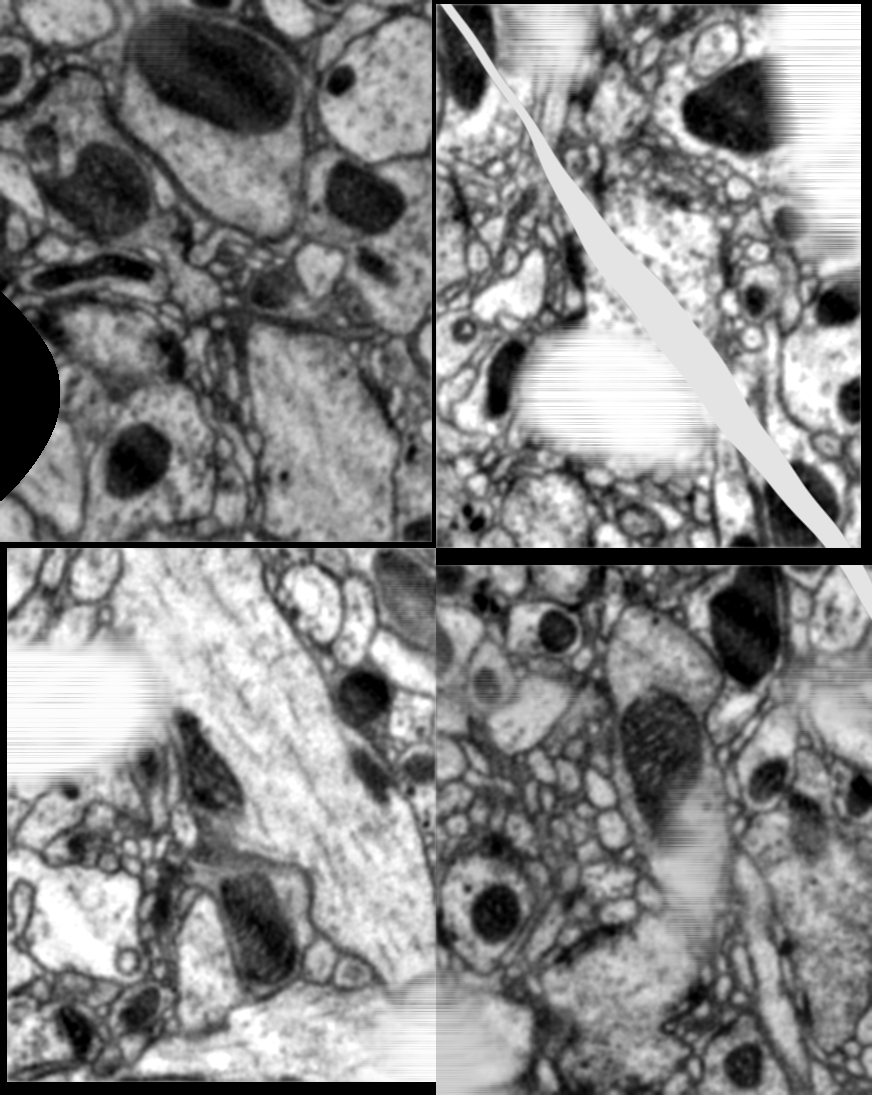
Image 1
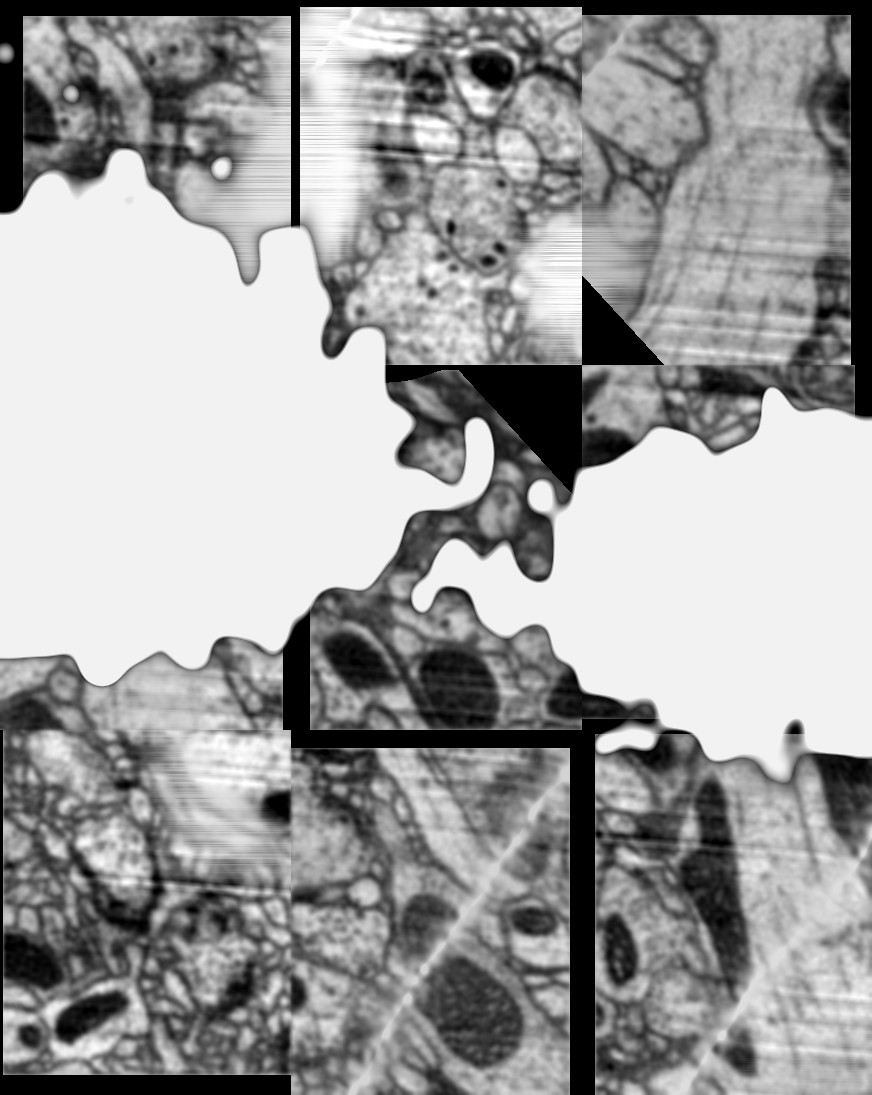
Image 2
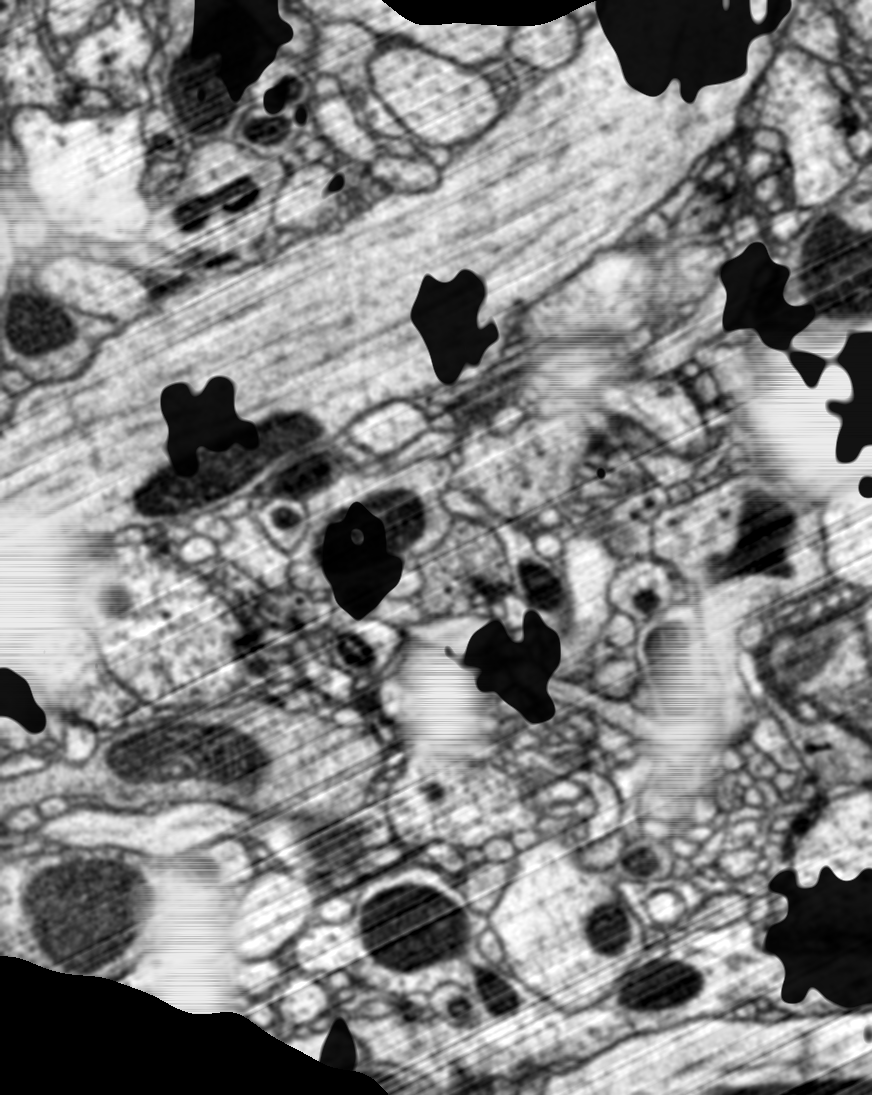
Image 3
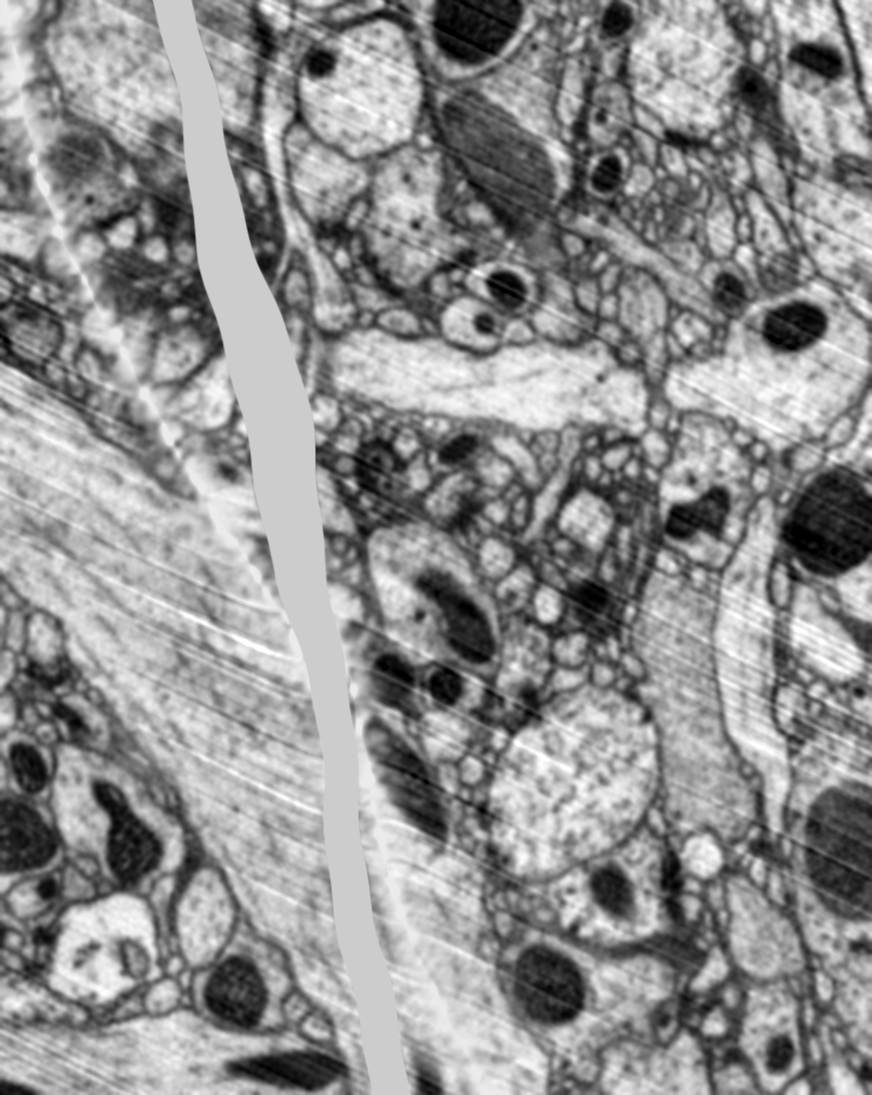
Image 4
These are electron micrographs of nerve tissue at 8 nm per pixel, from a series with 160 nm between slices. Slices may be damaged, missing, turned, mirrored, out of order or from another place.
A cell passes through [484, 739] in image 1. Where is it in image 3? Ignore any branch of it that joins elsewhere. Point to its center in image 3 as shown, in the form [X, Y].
[249, 549]

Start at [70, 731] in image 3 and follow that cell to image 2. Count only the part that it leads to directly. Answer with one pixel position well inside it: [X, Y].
[366, 892]

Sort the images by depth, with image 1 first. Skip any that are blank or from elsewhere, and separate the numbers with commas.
1, 2, 3, 4

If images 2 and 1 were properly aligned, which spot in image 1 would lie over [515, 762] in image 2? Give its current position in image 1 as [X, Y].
[850, 898]

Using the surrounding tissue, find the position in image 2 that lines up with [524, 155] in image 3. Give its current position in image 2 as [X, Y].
[723, 139]

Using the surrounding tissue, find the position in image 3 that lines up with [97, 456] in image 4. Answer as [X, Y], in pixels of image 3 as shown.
[578, 256]

